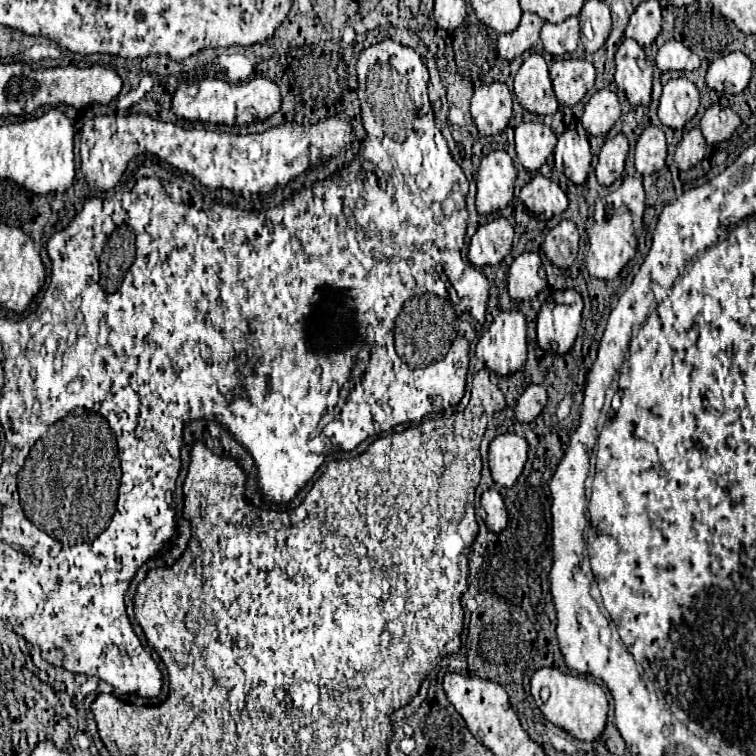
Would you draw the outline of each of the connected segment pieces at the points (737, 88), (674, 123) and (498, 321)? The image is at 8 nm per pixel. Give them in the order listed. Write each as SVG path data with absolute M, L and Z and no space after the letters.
M734 51L710 63L706 73L706 85L708 89L714 89L718 93L736 95L748 87L750 75L752 75L752 61L744 53Z
M686 77L670 79L664 85L660 105L658 105L658 117L662 125L670 129L684 129L684 125L696 115L700 107L700 93L692 81Z
M502 311L476 345L476 357L498 377L520 371L526 363L526 319L520 311Z

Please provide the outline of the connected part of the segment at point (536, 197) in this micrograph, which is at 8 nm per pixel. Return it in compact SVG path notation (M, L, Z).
M536 175L530 183L526 183L520 191L522 203L530 209L534 215L544 215L546 219L552 219L554 215L560 215L568 207L566 193L550 179Z

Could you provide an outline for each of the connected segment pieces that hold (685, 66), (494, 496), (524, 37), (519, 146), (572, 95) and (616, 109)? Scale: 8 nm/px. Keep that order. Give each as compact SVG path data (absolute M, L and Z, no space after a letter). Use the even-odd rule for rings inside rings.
M668 41L656 55L656 67L662 71L696 71L700 57L678 41Z
M490 489L482 495L482 507L486 511L486 525L490 531L500 533L506 529L508 523L508 513L504 507L504 501L496 489Z
M524 13L522 23L518 25L516 31L498 37L500 57L512 61L512 59L520 57L524 51L528 51L538 41L542 25L544 25L544 21L536 13Z
M520 123L516 127L516 155L522 167L536 173L556 147L556 135L544 123Z
M560 59L550 67L558 103L576 105L594 87L594 65L586 59Z
M602 89L588 99L582 115L582 125L588 131L588 135L604 137L618 119L620 119L620 103L616 93Z

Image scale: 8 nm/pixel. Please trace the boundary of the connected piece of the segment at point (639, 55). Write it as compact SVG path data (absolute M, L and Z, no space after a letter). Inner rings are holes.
M626 39L616 51L616 87L624 91L630 105L648 105L652 95L652 69L644 49Z

